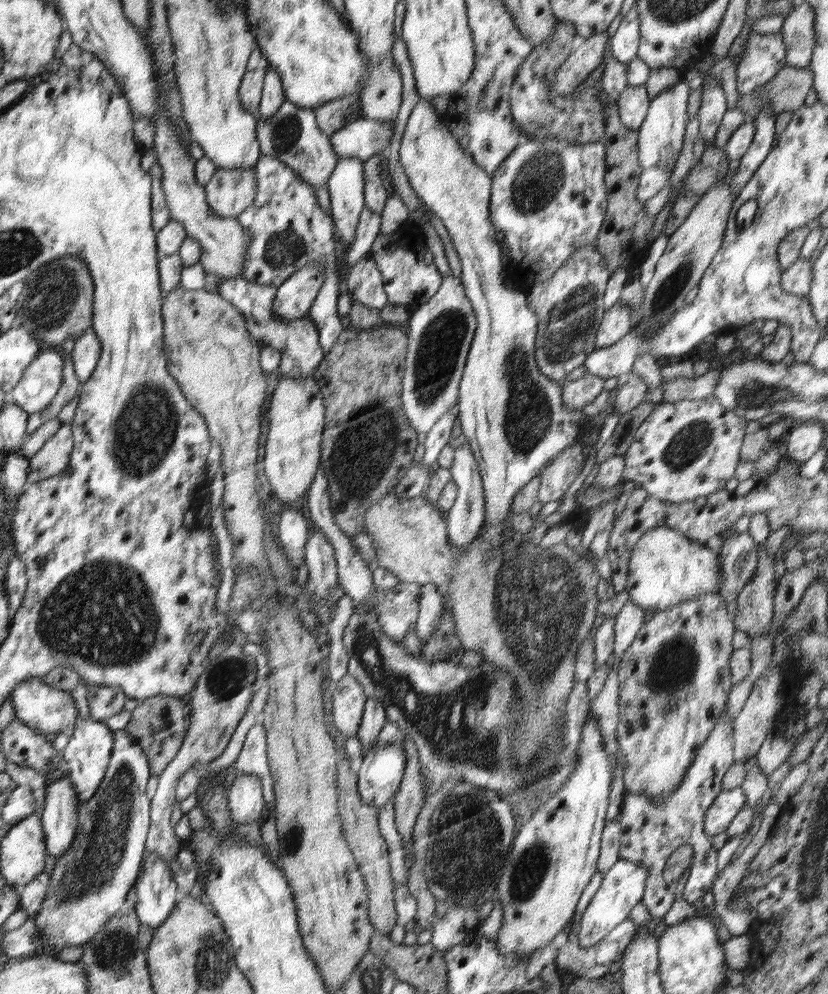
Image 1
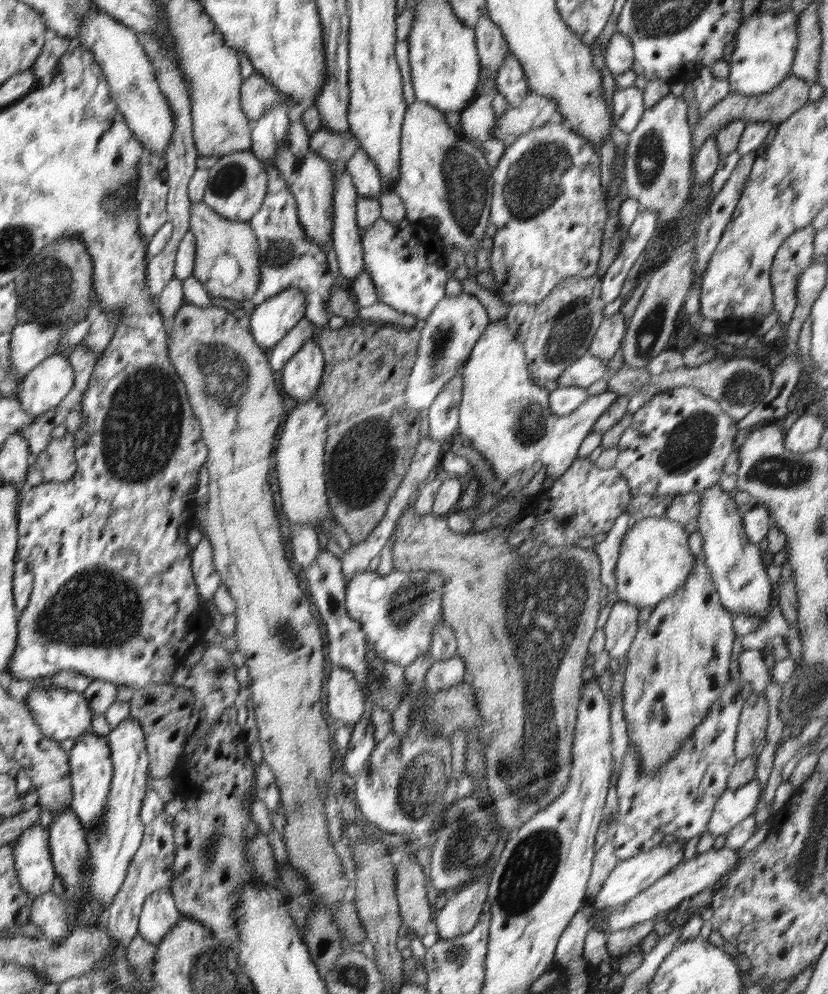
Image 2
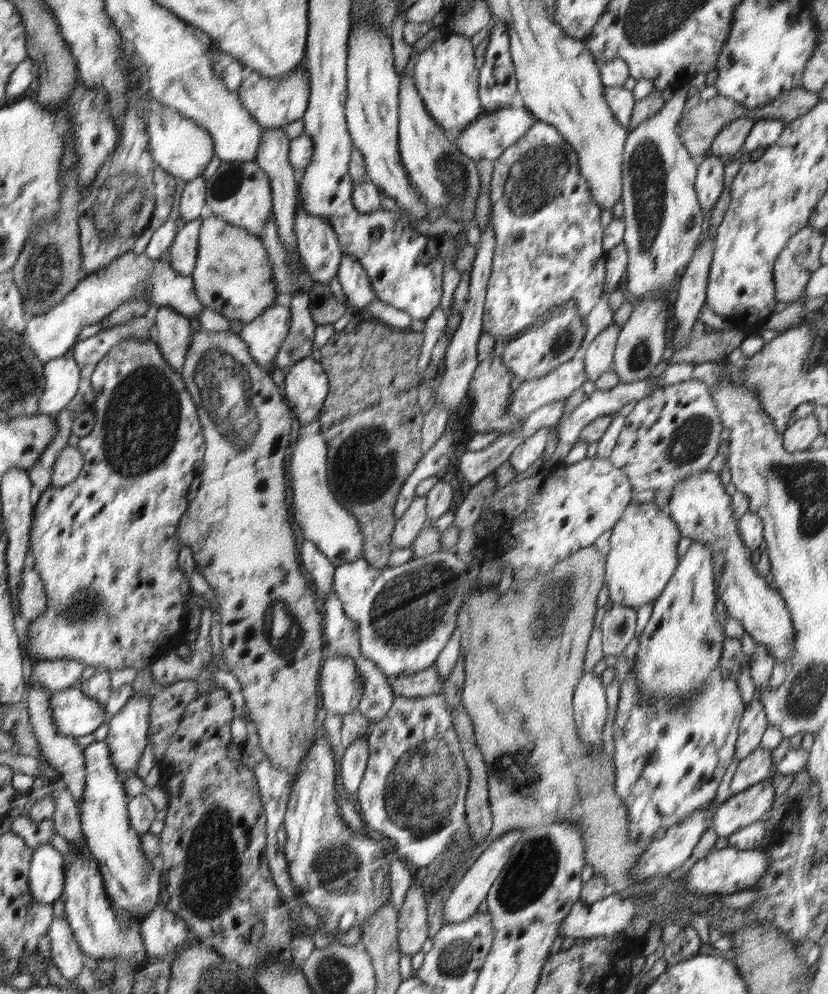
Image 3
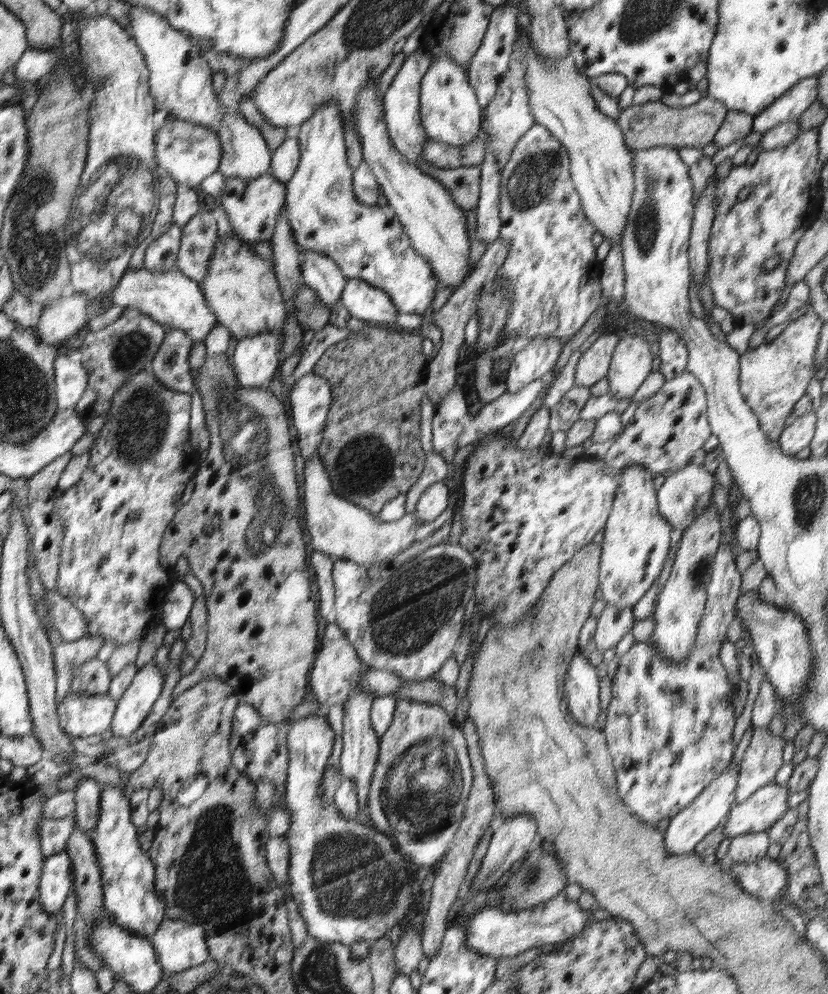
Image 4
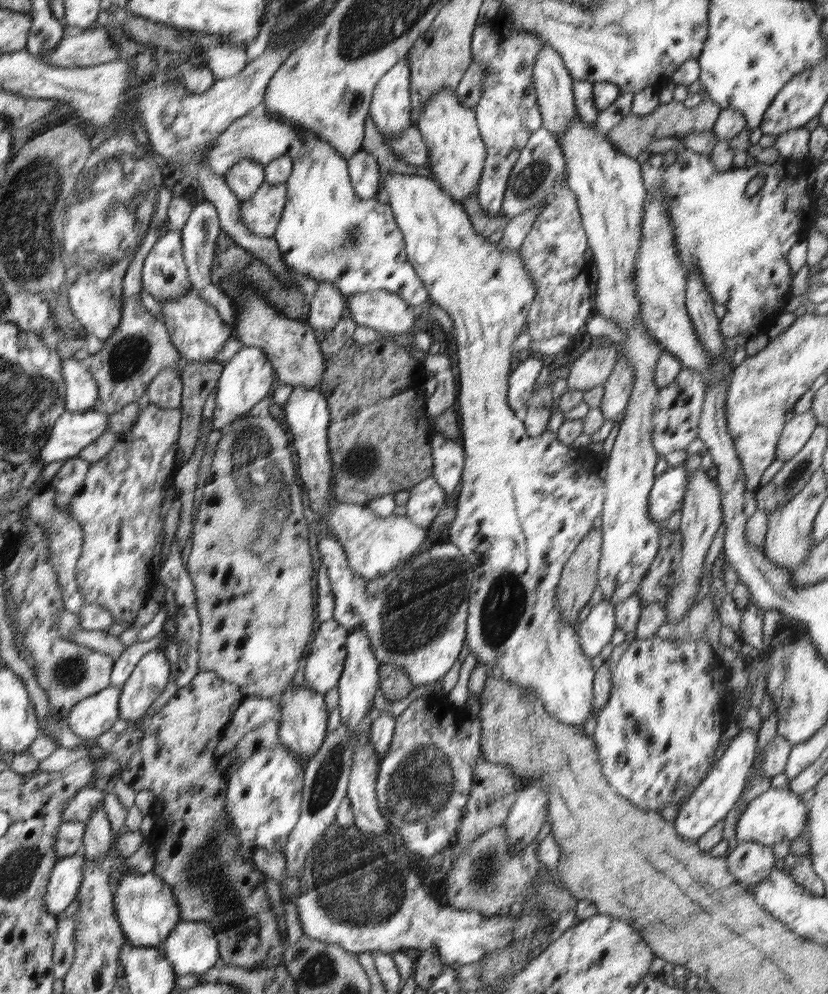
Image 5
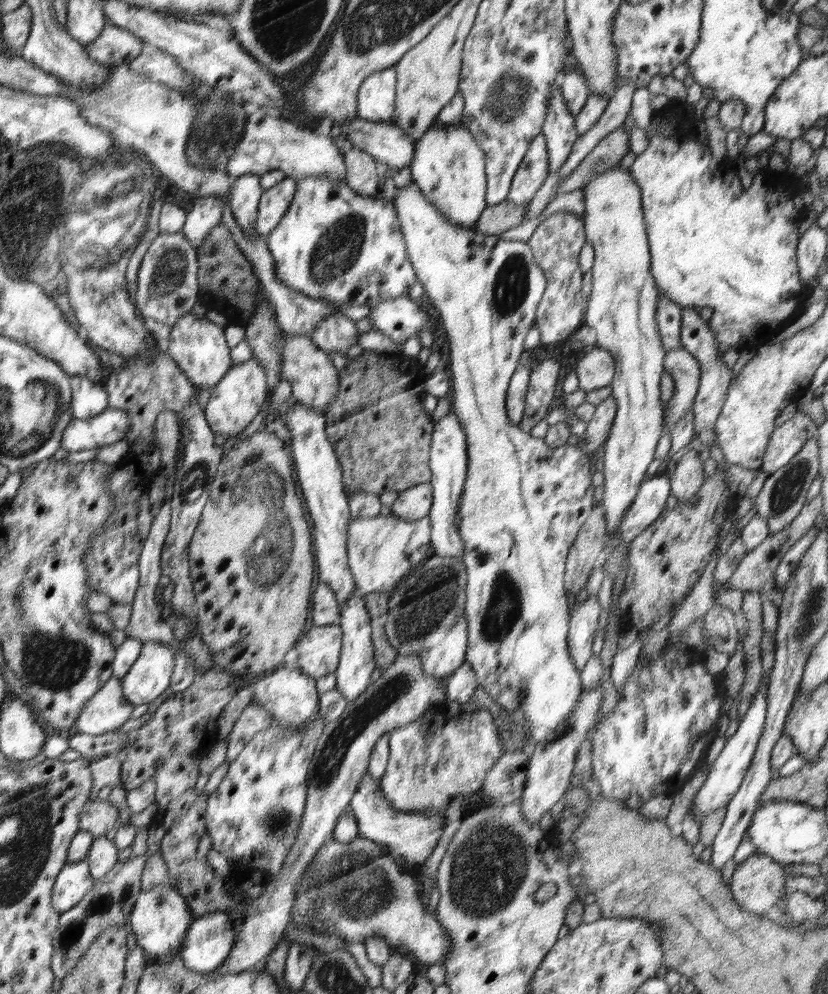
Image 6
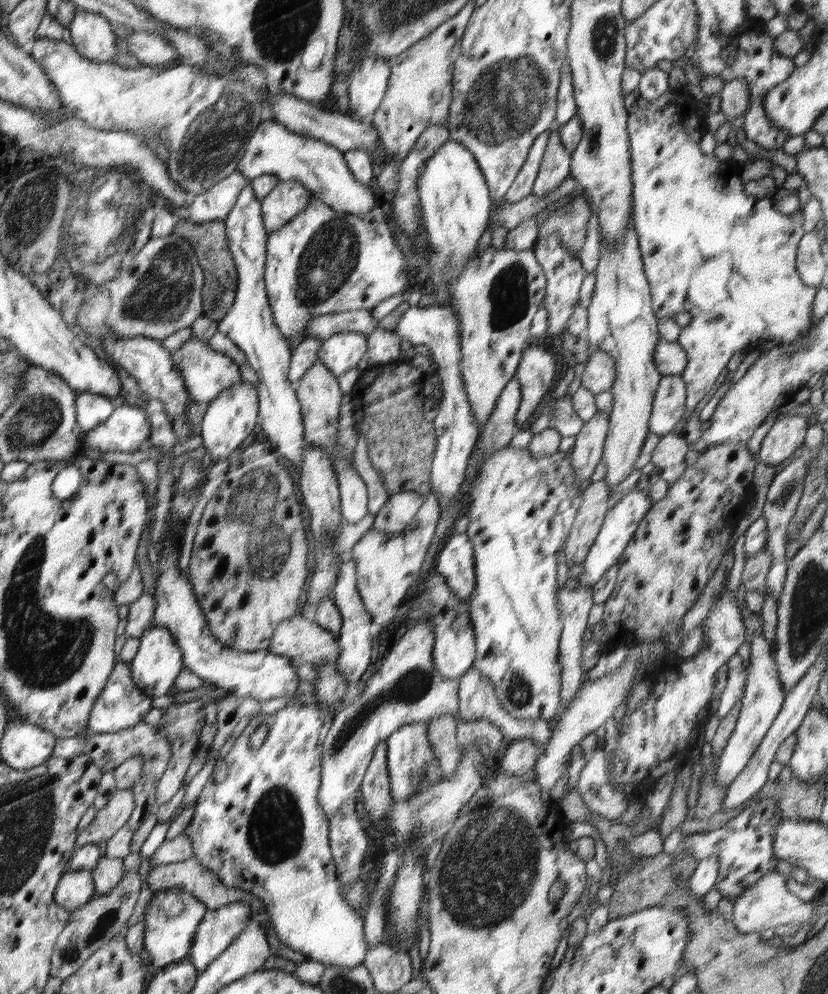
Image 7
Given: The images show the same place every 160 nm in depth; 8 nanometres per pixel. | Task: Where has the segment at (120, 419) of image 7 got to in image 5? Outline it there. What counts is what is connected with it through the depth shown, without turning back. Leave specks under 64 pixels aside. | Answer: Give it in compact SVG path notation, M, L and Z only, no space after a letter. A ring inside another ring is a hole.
M65 410L60 415L59 420L55 422L55 428L52 429L51 437L48 439L47 444L44 444L40 455L32 463L40 461L46 466L52 462L76 457L82 449L98 440L107 431L108 419L109 414L101 413L100 411L68 412Z

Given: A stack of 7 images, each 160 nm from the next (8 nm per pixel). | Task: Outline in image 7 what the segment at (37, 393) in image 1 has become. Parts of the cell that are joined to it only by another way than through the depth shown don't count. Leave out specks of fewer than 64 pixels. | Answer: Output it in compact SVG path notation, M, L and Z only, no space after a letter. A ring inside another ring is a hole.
M81 392L77 397L78 425L84 430L92 430L109 420L117 403L103 394Z

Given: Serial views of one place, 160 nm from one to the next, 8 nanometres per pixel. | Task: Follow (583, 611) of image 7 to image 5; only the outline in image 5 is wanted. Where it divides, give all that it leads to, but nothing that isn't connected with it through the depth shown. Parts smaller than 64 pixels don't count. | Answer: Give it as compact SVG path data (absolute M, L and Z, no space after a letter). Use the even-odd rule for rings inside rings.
M600 601L591 608L586 619L576 629L577 639L582 652L590 659L600 653L603 646L611 642L614 630L618 628L614 621L614 604Z

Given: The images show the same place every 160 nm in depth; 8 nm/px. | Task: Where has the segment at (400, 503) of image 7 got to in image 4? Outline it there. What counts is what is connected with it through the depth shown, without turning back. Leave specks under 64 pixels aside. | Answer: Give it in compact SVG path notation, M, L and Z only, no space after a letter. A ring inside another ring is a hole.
M448 481L436 482L426 488L426 492L415 506L415 512L418 521L422 523L431 523L448 508Z

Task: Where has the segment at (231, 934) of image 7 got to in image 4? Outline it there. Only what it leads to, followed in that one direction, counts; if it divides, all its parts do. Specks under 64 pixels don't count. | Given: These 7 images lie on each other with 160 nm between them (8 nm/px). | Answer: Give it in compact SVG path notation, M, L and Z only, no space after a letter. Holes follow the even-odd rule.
M166 916L150 940L166 975L182 973L209 960L204 930Z

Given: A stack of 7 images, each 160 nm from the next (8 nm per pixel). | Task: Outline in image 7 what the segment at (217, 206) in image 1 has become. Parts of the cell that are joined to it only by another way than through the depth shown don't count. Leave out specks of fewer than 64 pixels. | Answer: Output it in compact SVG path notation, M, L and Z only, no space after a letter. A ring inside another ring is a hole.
M298 180L279 182L262 200L265 229L270 234L298 216L311 201L311 192Z

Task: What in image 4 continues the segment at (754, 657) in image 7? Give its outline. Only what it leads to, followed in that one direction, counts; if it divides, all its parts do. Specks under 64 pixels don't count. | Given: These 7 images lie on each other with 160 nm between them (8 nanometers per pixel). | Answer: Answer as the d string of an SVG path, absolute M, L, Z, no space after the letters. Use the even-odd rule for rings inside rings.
M730 761L724 769L702 792L676 816L670 819L664 833L665 849L671 855L684 854L695 850L695 846L728 816L732 805L735 804L739 764Z

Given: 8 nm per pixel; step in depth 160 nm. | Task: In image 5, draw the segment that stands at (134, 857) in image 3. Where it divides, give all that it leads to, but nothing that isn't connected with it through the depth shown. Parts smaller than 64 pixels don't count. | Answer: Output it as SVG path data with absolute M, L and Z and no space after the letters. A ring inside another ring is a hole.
M113 835L107 858L111 862L111 876L115 878L117 889L114 891L115 915L118 919L120 930L130 942L132 947L149 947L160 950L166 943L168 935L175 930L176 924L181 921L181 914L175 893L172 887L155 872L135 872L123 870L124 857L115 851L116 838Z

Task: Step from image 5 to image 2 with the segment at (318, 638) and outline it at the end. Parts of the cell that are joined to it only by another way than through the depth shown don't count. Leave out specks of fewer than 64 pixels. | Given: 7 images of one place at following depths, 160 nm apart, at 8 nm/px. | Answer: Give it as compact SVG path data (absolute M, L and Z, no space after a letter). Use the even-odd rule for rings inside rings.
M456 655L448 660L433 663L426 672L423 688L428 692L448 690L462 681L466 674L464 660ZM335 666L326 682L326 710L337 722L337 727L352 727L368 708L365 694L353 672L343 666Z

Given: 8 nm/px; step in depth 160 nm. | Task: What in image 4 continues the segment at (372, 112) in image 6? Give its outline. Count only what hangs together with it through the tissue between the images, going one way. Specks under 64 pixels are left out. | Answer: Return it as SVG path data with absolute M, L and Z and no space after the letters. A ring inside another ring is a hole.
M419 48L412 52L410 56L406 56L402 66L394 75L388 90L383 96L383 113L388 129L388 137L391 143L396 147L396 150L408 162L417 166L417 162L423 160L421 144L428 139L424 127L420 120L419 98L421 93L421 82L423 76L426 74L428 67L432 64L428 52Z

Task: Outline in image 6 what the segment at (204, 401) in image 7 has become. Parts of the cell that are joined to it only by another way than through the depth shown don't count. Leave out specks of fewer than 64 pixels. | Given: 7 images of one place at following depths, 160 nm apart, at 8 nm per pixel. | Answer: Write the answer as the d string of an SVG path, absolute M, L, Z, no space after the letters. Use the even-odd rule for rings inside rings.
M192 310L172 326L167 353L196 389L213 388L218 385L233 366L231 349L226 345L224 329L219 325L219 319L212 314L204 318L196 318Z

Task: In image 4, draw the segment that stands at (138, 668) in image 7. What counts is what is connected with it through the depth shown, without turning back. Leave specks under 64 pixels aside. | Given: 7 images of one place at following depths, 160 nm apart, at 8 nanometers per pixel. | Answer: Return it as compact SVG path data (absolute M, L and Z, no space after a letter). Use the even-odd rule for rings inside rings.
M153 660L137 669L131 685L120 697L112 721L114 737L131 737L142 726L162 692L163 682L162 670Z

